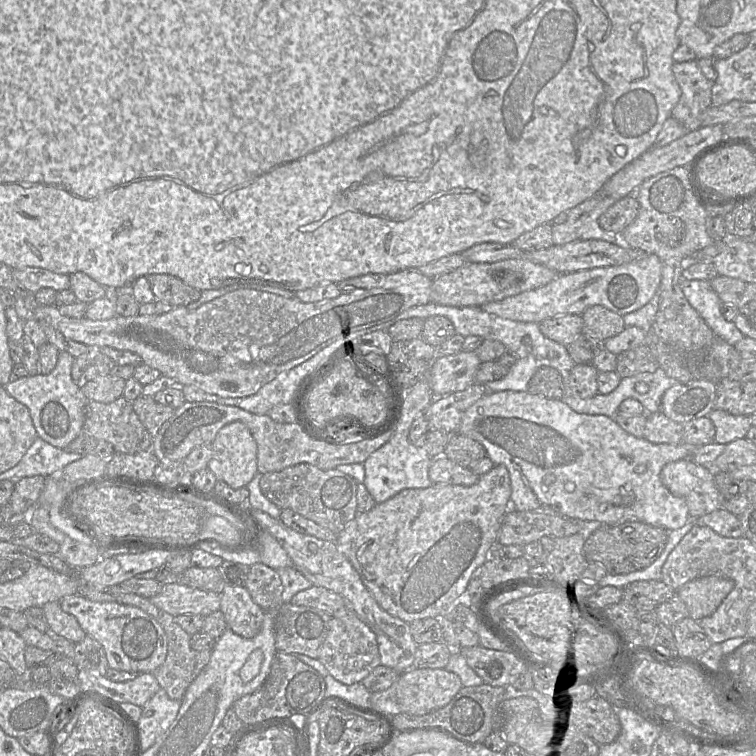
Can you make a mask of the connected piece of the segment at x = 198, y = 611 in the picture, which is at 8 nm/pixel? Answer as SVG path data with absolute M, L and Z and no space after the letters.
M178 582L163 585L162 591L150 600L156 607L174 617L184 614L206 617L219 611L221 603L219 592L205 591Z

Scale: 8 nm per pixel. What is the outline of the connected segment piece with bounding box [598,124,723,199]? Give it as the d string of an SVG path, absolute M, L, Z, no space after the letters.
M716 124L690 131L681 138L660 148L650 148L614 174L598 193L614 199L624 198L636 191L646 180L675 167L685 167L692 157L705 146L717 142L723 136L723 125Z

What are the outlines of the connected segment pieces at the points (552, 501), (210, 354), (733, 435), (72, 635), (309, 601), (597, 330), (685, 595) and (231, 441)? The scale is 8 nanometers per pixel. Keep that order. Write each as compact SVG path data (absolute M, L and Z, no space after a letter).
M499 391L486 393L483 397L471 405L463 414L457 433L467 436L479 442L486 451L493 464L504 465L509 473L511 496L510 510L521 512L534 510L555 510L561 516L571 519L579 519L587 523L603 523L606 525L624 524L625 522L643 522L667 531L683 527L691 518L686 501L673 495L661 480L663 467L674 461L690 458L698 447L686 444L654 444L645 438L638 438L624 431L613 419L605 415L580 414L572 410L568 405L558 399L549 399L542 395L531 394L527 391Z
M405 269L397 272L389 273L385 277L384 283L380 287L368 290L368 291L358 291L358 293L341 293L338 297L334 299L321 300L317 302L305 303L296 297L285 298L278 296L276 294L258 291L255 289L237 289L226 293L225 295L215 298L210 302L202 304L196 310L188 310L185 306L173 307L173 309L167 313L160 315L136 315L129 317L115 316L107 320L90 320L87 318L70 318L62 316L59 313L58 307L56 305L52 306L38 306L33 313L33 317L38 320L46 320L54 328L59 330L66 338L73 341L83 343L91 348L97 348L100 346L107 346L117 350L129 351L138 355L142 363L158 370L161 375L170 377L176 380L179 384L190 386L196 390L201 390L208 394L214 394L220 397L247 397L255 394L268 382L272 381L280 373L290 370L311 358L320 350L329 346L338 339L350 338L350 333L353 333L359 329L365 329L377 324L386 322L406 309L417 306L425 305L430 302L430 292L433 279L426 277L417 269Z
M713 409L708 417L715 426L714 442L729 444L730 442L745 438L750 429L750 416L733 415L724 410Z
M48 602L42 608L51 634L64 637L72 642L80 642L87 636L76 617L66 613L60 602Z
M315 585L295 594L290 603L317 608L331 617L342 617L351 610L341 595Z
M600 305L586 309L582 319L582 333L603 343L625 329L623 316Z
M707 576L687 582L676 596L687 606L689 617L698 621L713 614L734 588L729 578Z
M231 422L218 431L207 468L233 489L246 487L258 473L257 444L244 423Z

